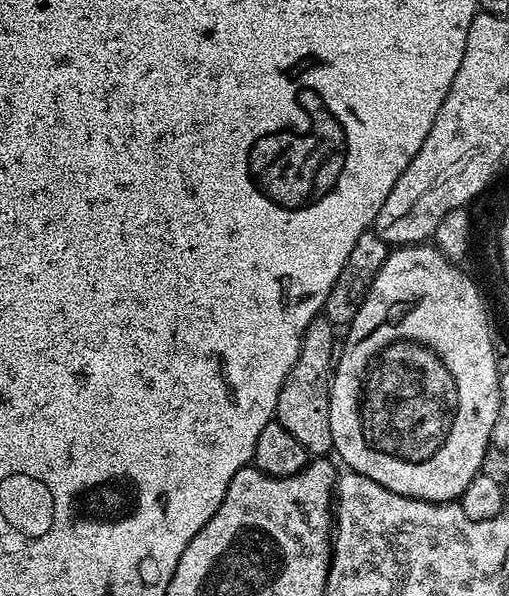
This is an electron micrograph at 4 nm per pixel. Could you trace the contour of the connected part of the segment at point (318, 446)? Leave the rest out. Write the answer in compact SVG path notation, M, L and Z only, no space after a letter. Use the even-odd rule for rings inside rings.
M318 315L307 327L299 347L299 359L287 375L279 391L275 419L305 450L314 458L321 459L332 450L331 439L331 403L329 390L335 368L335 349L333 353L333 333L335 327L323 315Z

